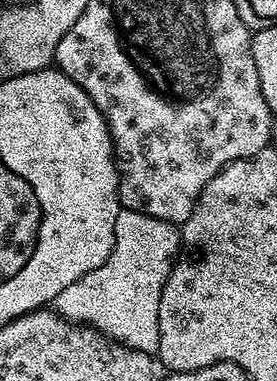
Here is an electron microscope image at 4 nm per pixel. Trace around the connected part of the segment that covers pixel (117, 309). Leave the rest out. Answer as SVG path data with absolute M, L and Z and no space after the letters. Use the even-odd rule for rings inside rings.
M120 211L115 245L97 270L65 286L53 301L54 311L64 320L90 326L109 340L148 354L159 350L161 290L181 252L181 232L176 225L140 212Z

